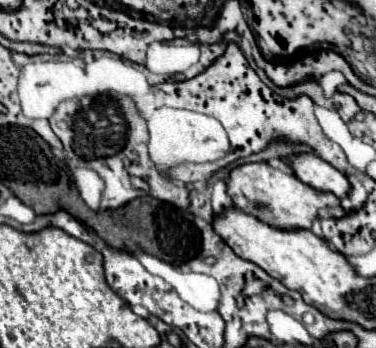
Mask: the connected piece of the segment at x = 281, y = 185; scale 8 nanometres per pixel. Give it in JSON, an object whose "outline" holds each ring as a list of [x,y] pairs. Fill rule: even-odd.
{"outline":[[[247,163],[247,165],[235,167],[231,171],[227,193],[243,213],[253,215],[259,221],[283,231],[311,229],[321,209],[339,207],[339,199],[333,193],[315,191],[313,187],[301,183],[295,175],[287,175],[271,167],[269,163]]]}

